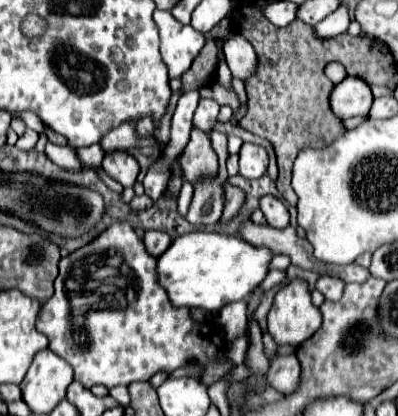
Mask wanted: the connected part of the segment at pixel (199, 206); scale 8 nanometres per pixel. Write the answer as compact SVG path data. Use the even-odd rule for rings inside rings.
M212 131L210 133L212 139L212 147L218 153L219 171L216 177L212 179L203 179L200 185L196 185L194 189L194 197L192 197L192 205L190 211L186 215L188 223L192 225L210 225L216 223L222 215L222 207L224 207L223 185L228 179L226 170L226 135L220 131Z

